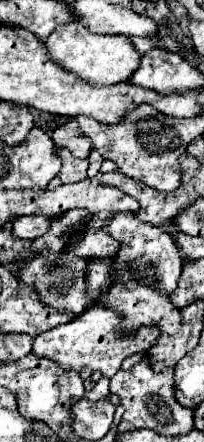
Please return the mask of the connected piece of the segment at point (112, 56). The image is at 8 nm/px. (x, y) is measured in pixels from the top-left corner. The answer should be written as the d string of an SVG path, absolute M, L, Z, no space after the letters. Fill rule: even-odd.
M62 24L58 26L48 38L46 38L46 50L50 58L60 64L62 68L68 68L74 76L80 80L88 80L88 84L104 86L104 84L118 84L132 76L134 68L138 68L140 54L134 50L130 40L126 36L104 36L104 34L92 34L82 24Z

